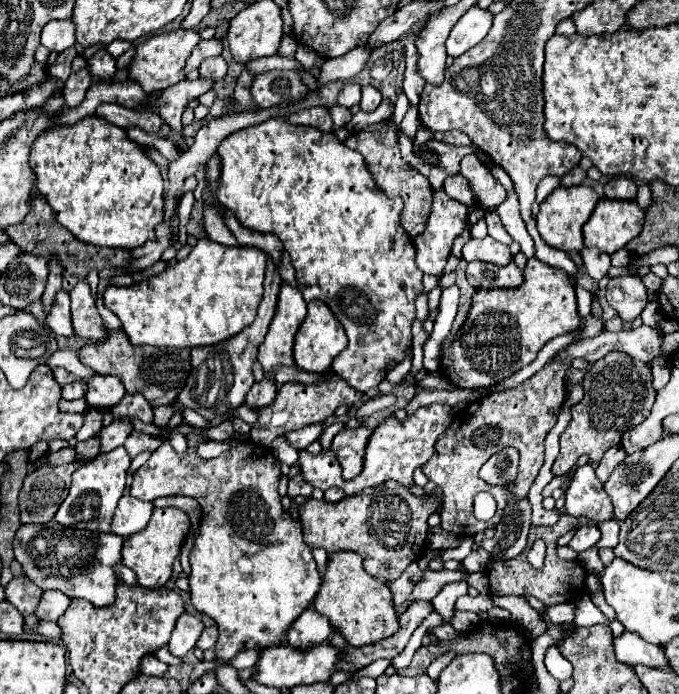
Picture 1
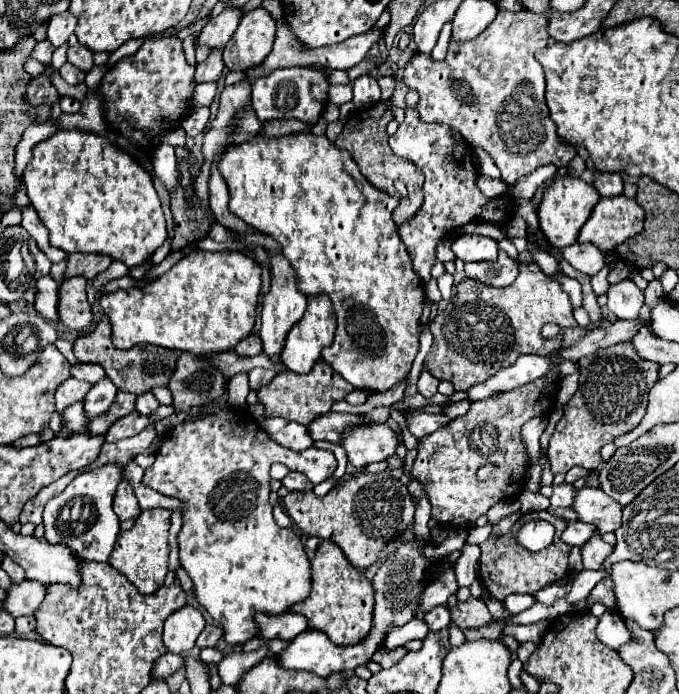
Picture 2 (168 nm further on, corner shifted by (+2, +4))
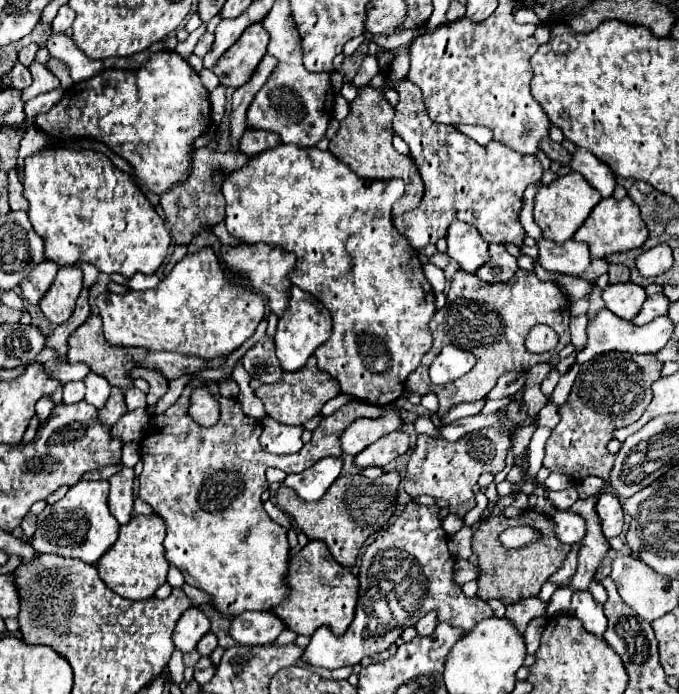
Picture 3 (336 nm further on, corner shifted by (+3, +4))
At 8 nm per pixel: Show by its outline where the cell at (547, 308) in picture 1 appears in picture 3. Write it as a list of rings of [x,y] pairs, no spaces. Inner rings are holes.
[[[522,268],[516,270],[512,280],[500,282],[500,284],[486,284],[486,282],[480,282],[474,274],[458,270],[450,284],[446,306],[442,310],[438,310],[428,324],[428,328],[434,336],[432,350],[428,354],[424,354],[420,366],[408,376],[406,386],[418,394],[436,392],[438,400],[440,400],[440,408],[438,408],[440,416],[444,416],[448,412],[448,408],[458,402],[482,400],[496,386],[496,380],[504,372],[530,368],[538,362],[548,362],[548,358],[552,356],[550,352],[532,354],[524,348],[524,338],[528,336],[532,326],[546,324],[556,330],[556,334],[560,336],[560,342],[554,350],[556,354],[570,342],[570,334],[568,334],[570,306],[572,306],[572,302],[560,290],[560,286],[556,286],[554,282],[542,282],[534,272],[528,272]],[[448,344],[458,346],[466,352],[472,352],[476,356],[476,364],[470,372],[466,372],[462,378],[458,378],[454,382],[432,384],[432,380],[428,376],[428,368],[430,368],[432,360],[438,356],[438,352]]]

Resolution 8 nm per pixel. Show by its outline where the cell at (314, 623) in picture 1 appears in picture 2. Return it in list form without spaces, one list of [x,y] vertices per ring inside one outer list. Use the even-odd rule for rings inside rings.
[[[291,612],[277,614],[277,616],[255,614],[255,622],[257,622],[257,638],[263,640],[273,640],[273,638],[291,640],[303,630],[307,630],[307,618]]]

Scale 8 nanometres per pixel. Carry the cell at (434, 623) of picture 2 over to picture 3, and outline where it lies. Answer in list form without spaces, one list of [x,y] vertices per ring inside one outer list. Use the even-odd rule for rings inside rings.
[[[428,612],[426,616],[422,616],[422,618],[418,620],[418,624],[416,624],[416,630],[418,630],[418,634],[420,634],[420,636],[430,636],[430,634],[434,632],[436,624],[438,624],[438,620],[436,620],[436,614],[434,614],[434,612]]]

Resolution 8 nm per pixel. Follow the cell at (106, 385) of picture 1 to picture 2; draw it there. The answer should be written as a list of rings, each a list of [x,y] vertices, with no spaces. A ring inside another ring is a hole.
[[[75,364],[71,366],[71,376],[77,380],[87,380],[91,384],[99,382],[105,378],[105,372],[101,370],[101,366],[93,366],[93,364]]]

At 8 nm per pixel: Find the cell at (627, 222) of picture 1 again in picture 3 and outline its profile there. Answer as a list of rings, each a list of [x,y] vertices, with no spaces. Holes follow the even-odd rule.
[[[626,196],[624,200],[616,198],[602,198],[598,206],[592,210],[592,214],[586,218],[586,222],[580,226],[580,230],[574,234],[574,240],[586,242],[590,246],[592,258],[604,258],[614,252],[626,252],[632,248],[640,248],[648,238],[648,230],[644,226],[644,220],[640,218],[638,206]]]

